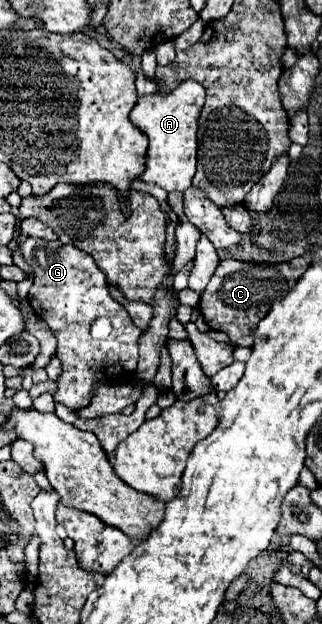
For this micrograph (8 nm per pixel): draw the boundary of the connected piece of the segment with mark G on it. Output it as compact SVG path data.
M27 238L19 244L19 252L35 272L29 304L59 340L57 358L61 360L63 372L53 398L73 412L79 412L89 406L95 380L109 383L135 370L139 328L133 324L125 306L111 298L105 274L87 252L71 244L61 244L59 240L47 242L41 238Z

